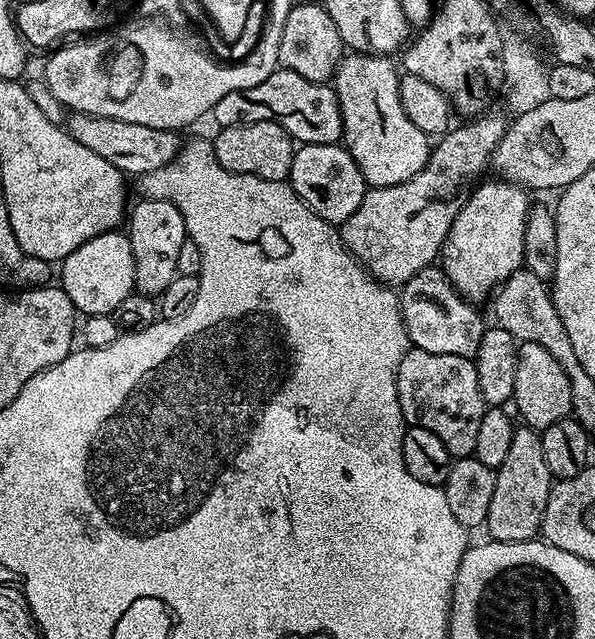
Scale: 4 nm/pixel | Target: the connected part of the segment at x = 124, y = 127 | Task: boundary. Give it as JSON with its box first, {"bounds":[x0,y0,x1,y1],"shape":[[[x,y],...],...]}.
{"bounds":[66,114,182,177],"shape":[[[73,114],[67,120],[66,130],[72,134],[74,141],[78,141],[78,145],[86,145],[86,149],[98,153],[98,157],[110,161],[110,165],[114,165],[114,169],[118,169],[125,177],[139,177],[146,173],[154,173],[154,169],[162,169],[162,165],[170,165],[170,161],[174,161],[182,146],[182,139],[179,139],[181,136],[175,131],[150,129],[150,125],[134,125],[134,121],[122,121],[101,115]]]}

